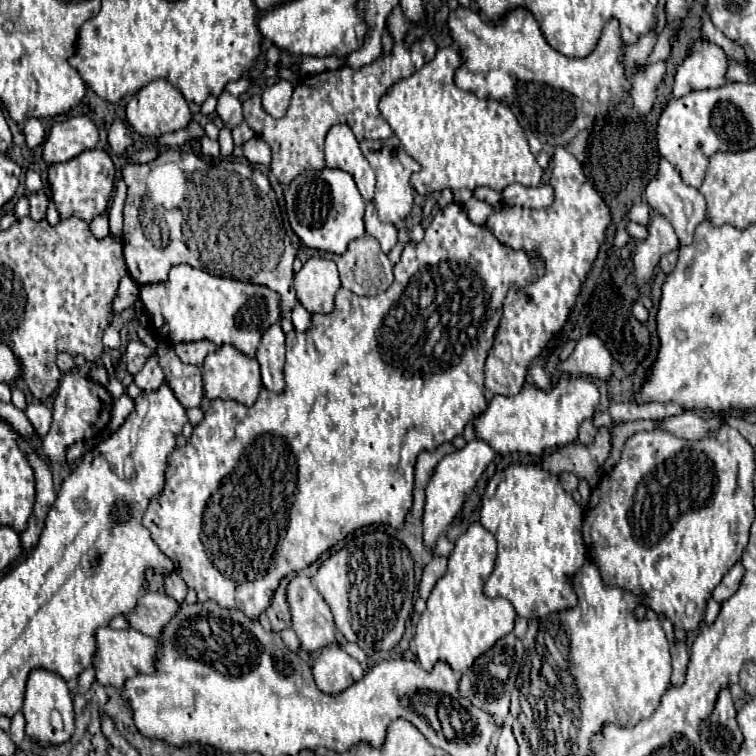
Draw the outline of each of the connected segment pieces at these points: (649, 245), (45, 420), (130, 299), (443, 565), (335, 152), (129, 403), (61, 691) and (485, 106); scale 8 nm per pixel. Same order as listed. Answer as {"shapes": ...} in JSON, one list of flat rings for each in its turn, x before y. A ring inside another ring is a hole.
{"shapes":[[[656,215,652,219,652,223,648,225,648,237,636,245,634,255,632,255,634,285,636,285,638,293,646,283,652,281,654,269,656,269,660,257,678,247,680,247,678,237,676,237,672,225,668,223,668,219,664,219,662,215]],[[30,403,30,405,24,409,24,413,26,413,28,421,32,423,36,435,38,435,38,437,44,437,44,435,48,433,50,423,52,423,52,411,50,411,46,405,42,405,42,403]],[[128,275,120,281,120,287,118,287,118,295,114,299,114,313,120,313,128,307,134,307,136,301,138,301,138,283,132,281]],[[434,555,434,559,424,567,424,575,422,575,422,581,418,585,418,593,422,599,426,599,430,595,432,587,446,573,446,569,448,569,448,557]],[[334,125,325,138,325,165,330,169,342,169,350,173,358,185,364,201,374,197,374,171,362,155,358,141,348,125]],[[122,395,120,399,114,401,112,417,110,417,110,423,108,423,108,427,110,427,112,433,122,427,122,423,128,419,128,415,132,413,132,409,134,409,134,401,128,395]],[[34,669,28,675,22,713,26,717,26,735,30,739,38,739,38,743,42,743,42,745,50,745,50,743,60,745,60,743,68,741,70,735,74,733,74,711,72,711,72,693,70,693,70,687,68,687,68,683,58,673,52,673,48,669],[52,709,58,709,60,715,62,715,64,729,60,733,54,731,54,727,50,725,50,711]],[[454,47,438,49,436,57,426,63,412,77,398,81,388,95,380,101,380,113,400,139,406,153,420,165,420,171,412,175,412,187,418,195,440,193,444,189,476,189,490,187,502,191,512,183,524,187,538,187,542,183,542,169,536,157,528,149,526,135,518,125,514,113,496,99,480,99,472,91,464,91,454,83,454,71,462,65,462,55]]]}

